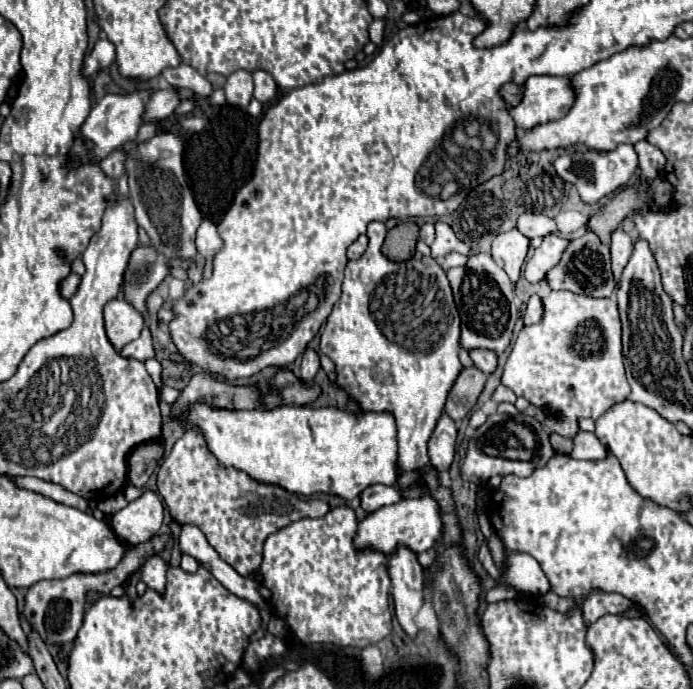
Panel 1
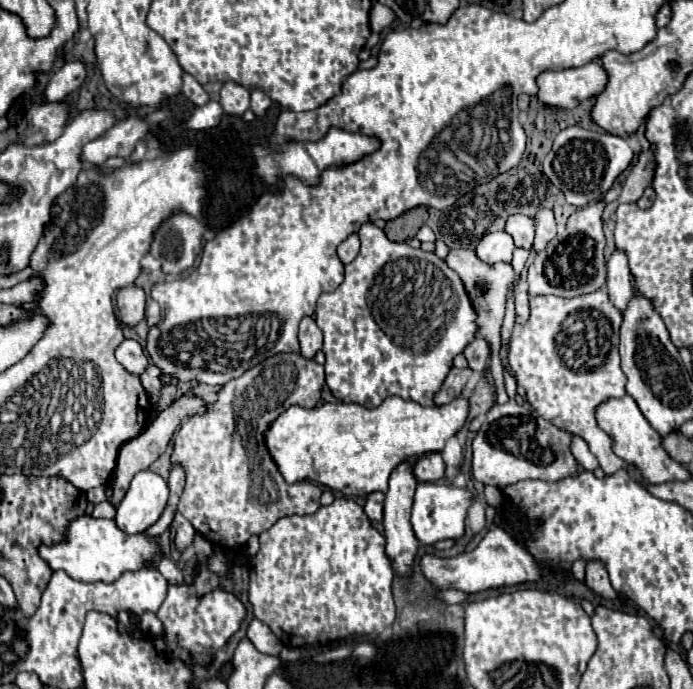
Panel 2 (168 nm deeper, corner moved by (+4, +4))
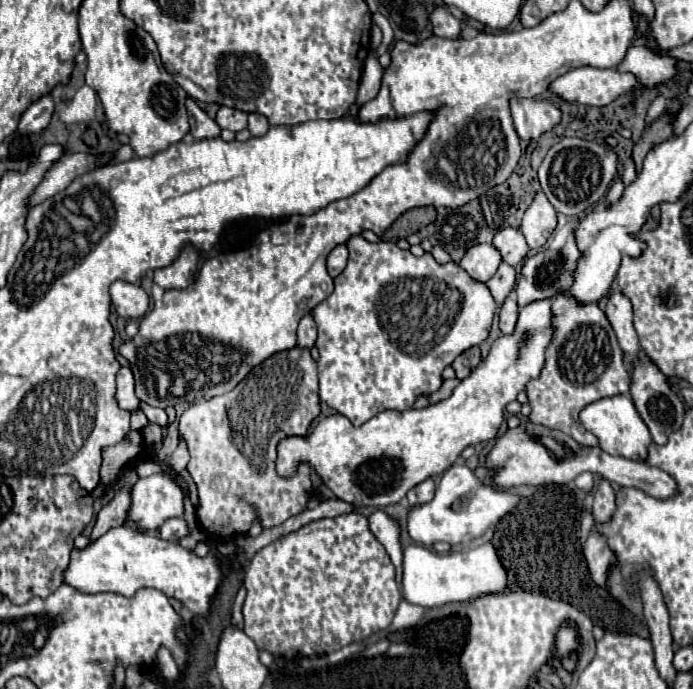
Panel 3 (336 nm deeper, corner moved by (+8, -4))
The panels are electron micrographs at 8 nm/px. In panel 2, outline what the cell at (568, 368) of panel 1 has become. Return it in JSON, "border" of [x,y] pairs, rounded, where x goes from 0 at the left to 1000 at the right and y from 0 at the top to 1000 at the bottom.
{"border":[[[873,418],[853,427],[830,430],[824,435],[804,430],[775,430],[763,435],[763,444],[763,464],[758,470],[743,470],[737,491],[734,528],[746,543],[746,557],[760,566],[760,583],[778,604],[786,604],[786,610],[792,610],[795,615],[815,621],[830,633],[838,633],[847,642],[850,653],[861,662],[873,691],[882,691],[893,679],[899,679],[902,671],[887,662],[887,656],[882,653],[882,636],[861,618],[859,592],[876,578],[902,575],[905,549],[893,531],[893,476],[899,459],[896,453],[890,453],[890,447],[885,447],[885,441],[879,441]]]}

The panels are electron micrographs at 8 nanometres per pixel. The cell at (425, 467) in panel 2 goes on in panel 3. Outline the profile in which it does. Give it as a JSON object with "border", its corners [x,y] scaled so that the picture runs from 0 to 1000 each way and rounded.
{"border":[[[619,694],[619,697],[596,705],[596,708],[587,714],[587,726],[590,726],[593,734],[599,734],[599,731],[619,729],[619,726],[625,723],[625,717],[628,717],[628,700],[625,700],[625,694]]]}

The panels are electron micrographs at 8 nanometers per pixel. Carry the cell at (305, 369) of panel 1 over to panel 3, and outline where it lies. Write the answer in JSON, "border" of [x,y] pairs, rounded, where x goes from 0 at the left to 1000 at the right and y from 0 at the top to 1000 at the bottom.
{"border":[[[440,456],[431,467],[431,476],[429,476],[429,502],[431,505],[452,505],[455,493],[457,493],[457,476],[455,476],[452,459]]]}

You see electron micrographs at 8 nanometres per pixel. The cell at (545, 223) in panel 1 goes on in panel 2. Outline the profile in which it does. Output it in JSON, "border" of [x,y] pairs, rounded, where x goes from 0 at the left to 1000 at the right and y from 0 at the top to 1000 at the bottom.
{"border":[[[740,311],[740,313],[732,316],[729,337],[740,343],[746,360],[766,363],[766,357],[769,357],[769,343],[772,343],[772,337],[769,337],[769,316],[752,313],[752,311]]]}

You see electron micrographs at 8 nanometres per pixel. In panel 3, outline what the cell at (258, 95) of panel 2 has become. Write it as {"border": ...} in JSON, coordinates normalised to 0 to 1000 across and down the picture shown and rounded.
{"border":[[[362,163],[359,165],[359,189],[362,189],[362,197],[380,197],[388,189],[388,177],[382,174],[382,168]]]}

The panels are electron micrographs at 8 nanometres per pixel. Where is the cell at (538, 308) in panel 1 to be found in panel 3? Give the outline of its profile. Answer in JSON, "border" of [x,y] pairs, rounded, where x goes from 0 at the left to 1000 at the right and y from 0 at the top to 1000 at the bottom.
{"border":[[[737,427],[729,438],[726,438],[726,444],[723,444],[723,456],[720,456],[720,476],[723,476],[723,482],[726,485],[734,485],[734,482],[740,482],[740,476],[743,476],[743,470],[746,470],[746,435],[743,435],[743,430]]]}

